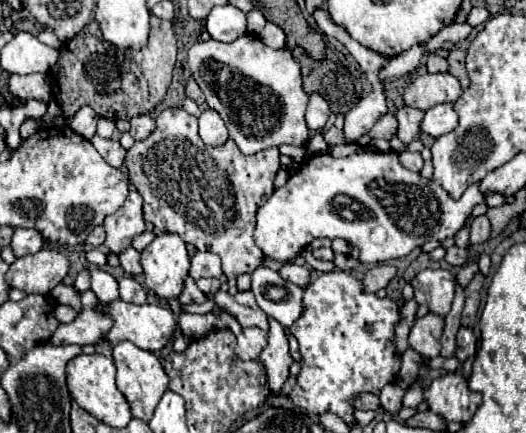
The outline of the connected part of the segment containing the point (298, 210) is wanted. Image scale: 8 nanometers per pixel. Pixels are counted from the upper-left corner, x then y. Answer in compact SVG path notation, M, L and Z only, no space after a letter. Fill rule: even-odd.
M362 152L352 154L348 158L332 158L330 154L312 154L290 178L282 188L276 188L274 194L258 208L256 214L256 230L254 242L262 250L266 258L274 258L280 262L292 262L302 248L306 248L314 238L344 238L348 244L360 250L360 260L364 264L376 264L392 258L402 258L410 254L416 246L424 246L432 240L446 240L452 238L470 216L472 208L478 204L486 206L502 206L506 204L506 196L500 192L484 194L480 184L472 184L466 188L460 200L452 200L444 188L440 188L434 180L422 178L418 172L404 168L398 160L396 152ZM372 188L386 190L384 200L380 200ZM390 200L390 212L386 202Z

